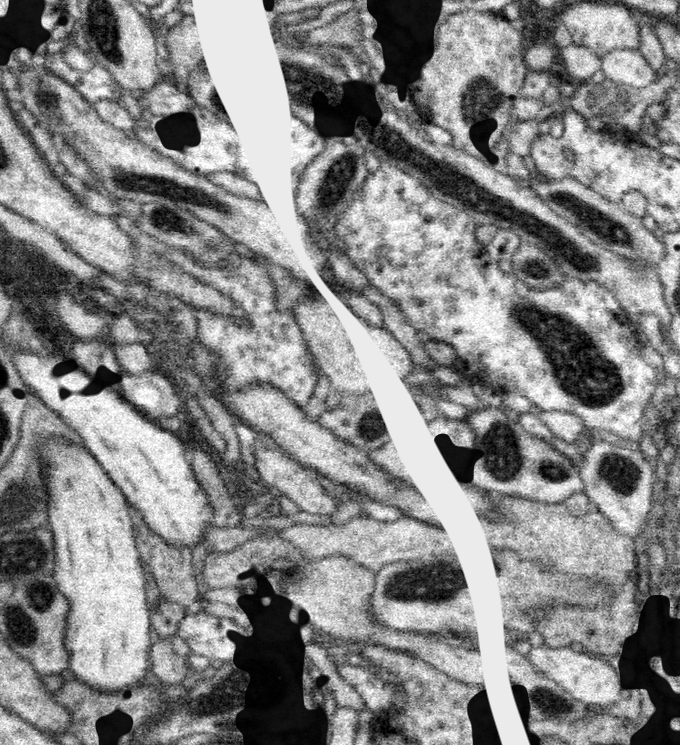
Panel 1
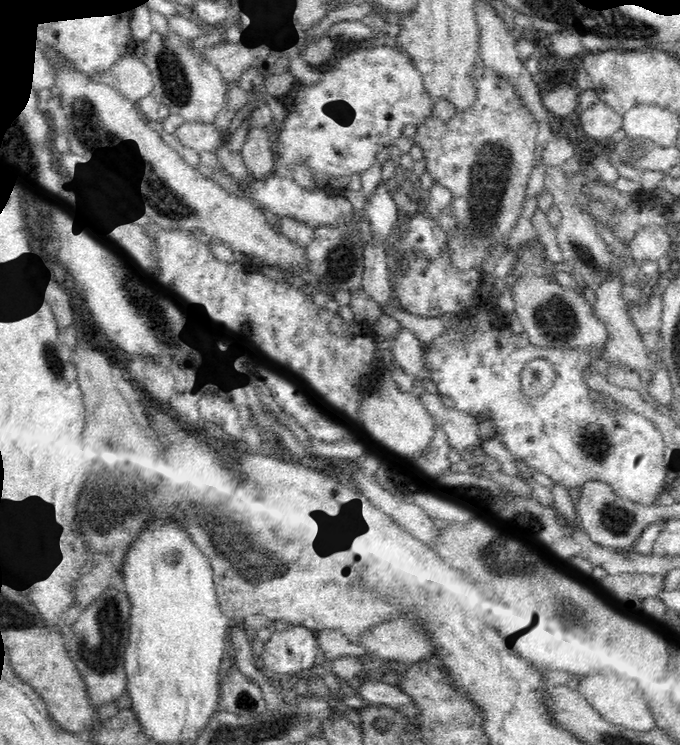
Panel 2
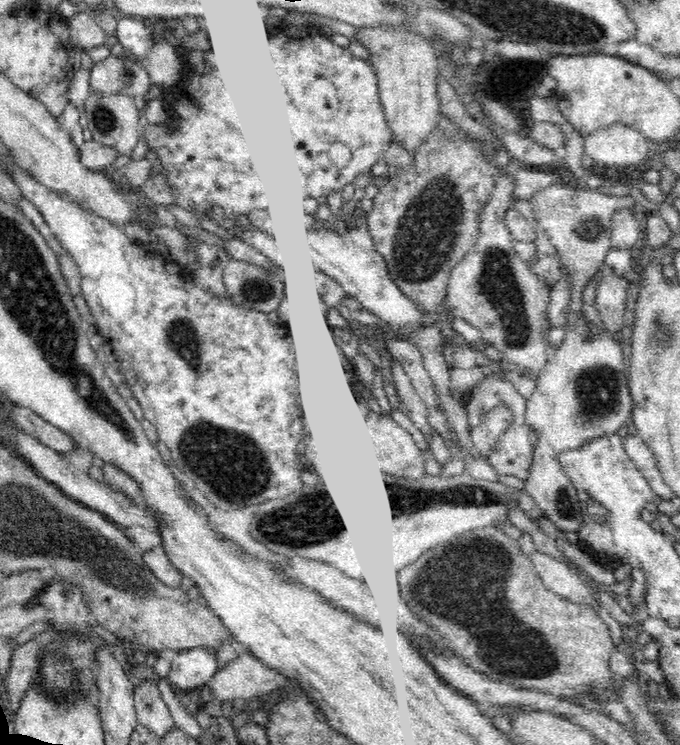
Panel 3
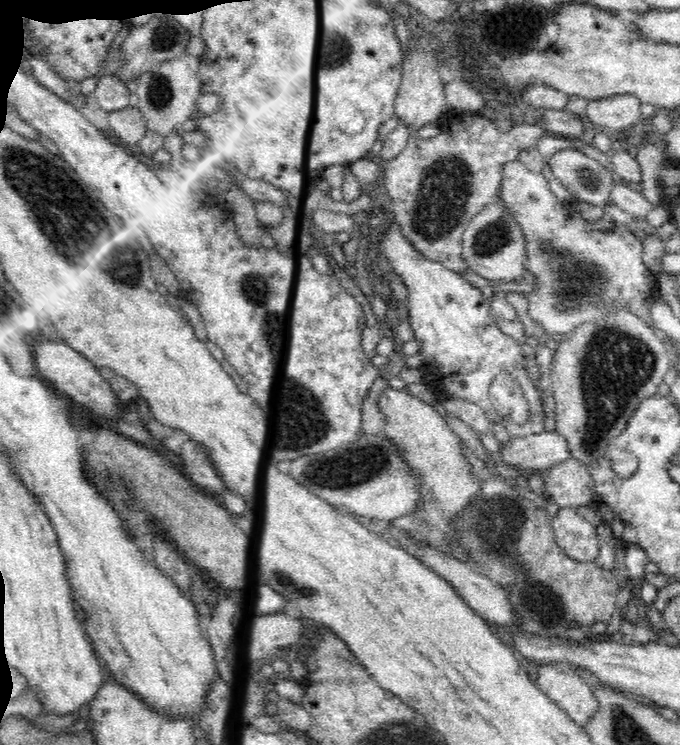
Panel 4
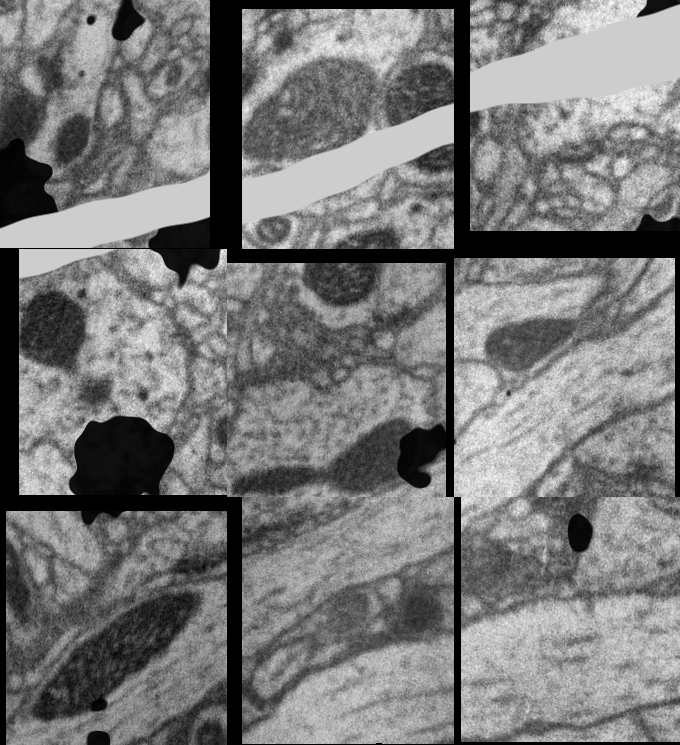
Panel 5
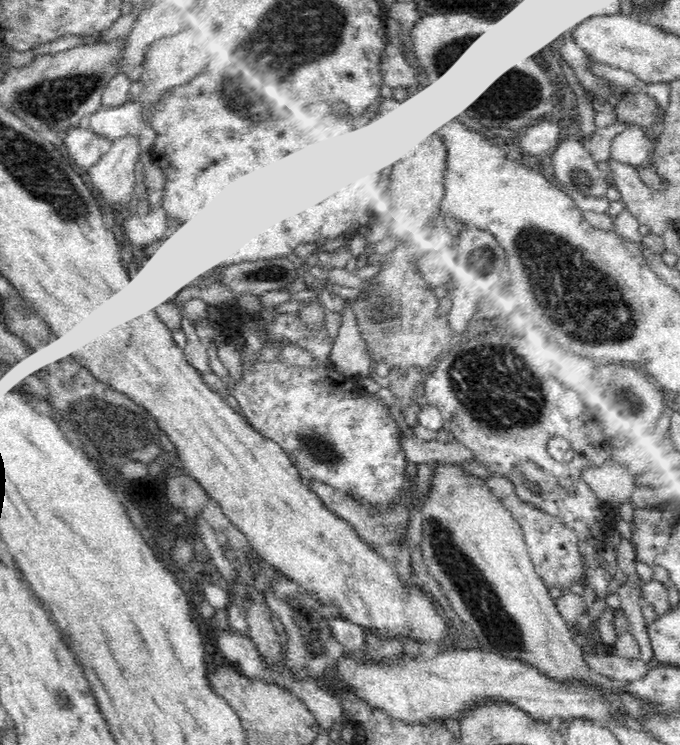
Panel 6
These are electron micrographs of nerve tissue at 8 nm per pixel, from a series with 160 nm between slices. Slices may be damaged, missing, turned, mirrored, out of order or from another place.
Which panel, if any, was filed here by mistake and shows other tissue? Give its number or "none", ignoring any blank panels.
none

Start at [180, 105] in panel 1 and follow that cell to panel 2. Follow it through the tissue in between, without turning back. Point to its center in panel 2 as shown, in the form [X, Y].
[202, 137]

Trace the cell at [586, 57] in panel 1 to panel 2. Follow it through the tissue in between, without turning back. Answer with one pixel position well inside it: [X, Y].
[600, 122]

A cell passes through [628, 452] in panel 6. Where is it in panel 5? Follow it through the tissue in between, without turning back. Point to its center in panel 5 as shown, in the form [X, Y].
[486, 164]

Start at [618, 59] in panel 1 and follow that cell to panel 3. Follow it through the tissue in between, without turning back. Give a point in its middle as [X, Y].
[617, 146]

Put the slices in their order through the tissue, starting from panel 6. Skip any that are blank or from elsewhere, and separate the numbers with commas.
6, 5, 4, 3, 2, 1

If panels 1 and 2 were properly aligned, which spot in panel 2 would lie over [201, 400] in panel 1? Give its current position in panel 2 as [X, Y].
[258, 400]

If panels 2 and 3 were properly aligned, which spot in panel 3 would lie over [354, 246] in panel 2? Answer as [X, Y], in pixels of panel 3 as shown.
[275, 259]

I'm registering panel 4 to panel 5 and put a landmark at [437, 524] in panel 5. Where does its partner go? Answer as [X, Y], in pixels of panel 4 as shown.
[247, 476]

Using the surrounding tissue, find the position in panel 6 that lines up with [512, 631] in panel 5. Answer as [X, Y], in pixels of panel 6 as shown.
[156, 598]

